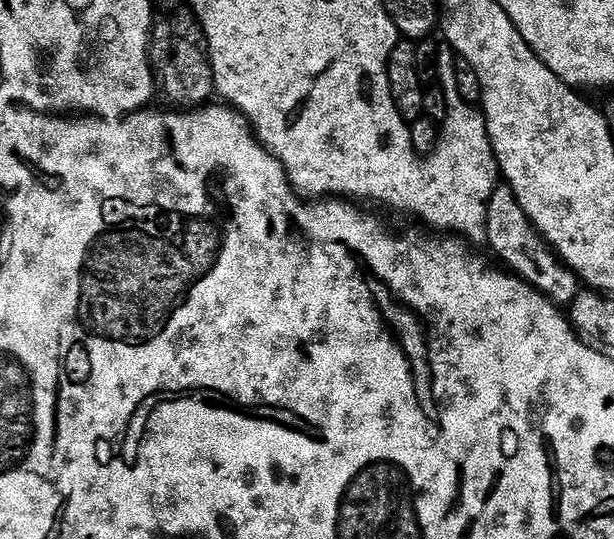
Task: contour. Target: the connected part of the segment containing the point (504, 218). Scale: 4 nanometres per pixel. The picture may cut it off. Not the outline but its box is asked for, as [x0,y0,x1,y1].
[485,184,567,292]

